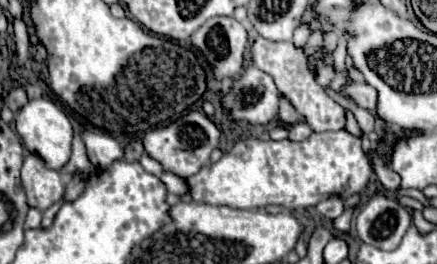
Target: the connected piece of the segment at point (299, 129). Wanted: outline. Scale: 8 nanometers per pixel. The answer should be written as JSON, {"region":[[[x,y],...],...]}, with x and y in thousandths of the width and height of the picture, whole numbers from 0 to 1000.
{"region":[[[686,458],[686,466],[673,466],[673,473],[664,481],[664,511],[659,511],[659,519],[664,519],[668,534],[691,534],[691,527],[700,527],[709,504],[714,504],[714,489],[709,489],[696,458]]]}

